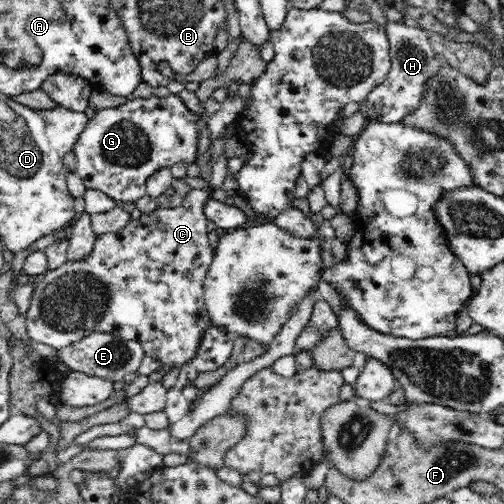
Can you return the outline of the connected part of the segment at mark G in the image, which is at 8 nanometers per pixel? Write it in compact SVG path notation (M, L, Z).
M173 93L167 98L138 98L129 100L117 108L100 109L74 144L72 152L76 157L75 174L80 176L87 189L107 194L120 202L136 202L147 194L147 181L160 169L170 169L180 162L192 164L197 161L198 115L186 108L178 95Z

